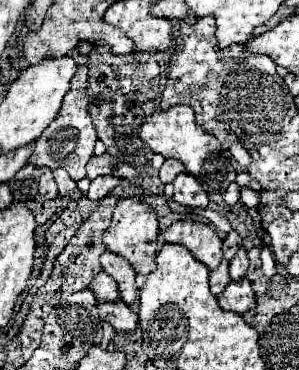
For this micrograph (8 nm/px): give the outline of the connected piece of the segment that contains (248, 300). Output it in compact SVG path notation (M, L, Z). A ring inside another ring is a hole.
M246 278L232 280L218 296L218 304L222 310L232 310L236 314L244 314L246 310L252 310L256 306L252 284Z

